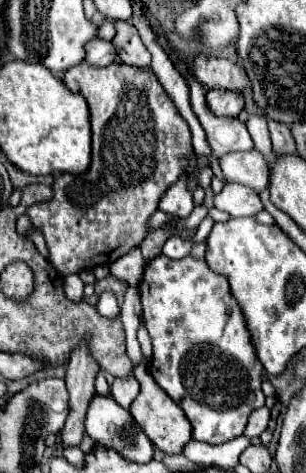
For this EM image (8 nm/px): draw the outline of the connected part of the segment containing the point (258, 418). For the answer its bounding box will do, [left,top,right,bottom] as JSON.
[245,407,269,437]

